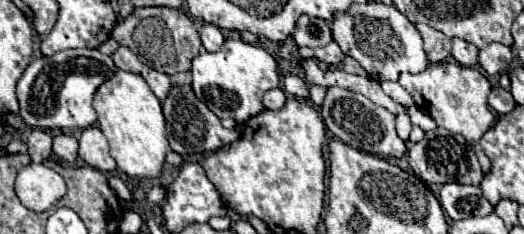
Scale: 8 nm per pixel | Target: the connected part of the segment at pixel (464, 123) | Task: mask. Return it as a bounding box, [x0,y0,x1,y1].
[398,63,496,173]

